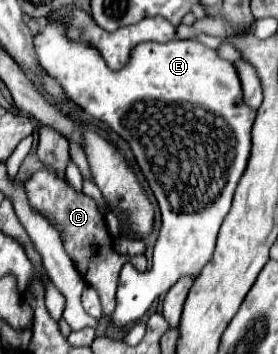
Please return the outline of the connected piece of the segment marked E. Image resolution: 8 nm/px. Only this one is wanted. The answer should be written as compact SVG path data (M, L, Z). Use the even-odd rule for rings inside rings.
M53 23L37 33L35 51L43 69L63 83L67 95L89 117L107 123L119 137L129 143L161 209L163 225L153 249L151 269L139 272L127 262L120 271L117 307L109 317L109 325L115 331L125 331L129 325L137 323L149 311L153 301L171 289L183 275L197 277L199 271L209 263L219 227L229 213L235 187L247 167L251 153L251 127L257 113L243 101L235 65L221 59L215 49L205 47L197 39L139 43L139 47L131 51L127 65L121 71L111 71L103 63L99 51L85 43L69 41L63 27Z

